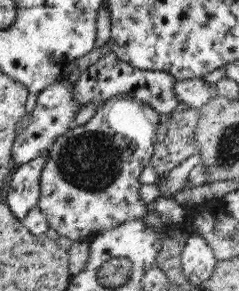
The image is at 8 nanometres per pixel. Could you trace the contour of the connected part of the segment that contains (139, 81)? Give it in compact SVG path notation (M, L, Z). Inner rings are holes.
M114 52L103 55L96 63L90 65L79 80L74 83L74 98L79 108L83 108L89 101L99 105L115 95L129 94L146 101L163 119L180 107L180 101L175 98L173 85L176 79L166 71L151 71L139 69L130 63L119 59Z

